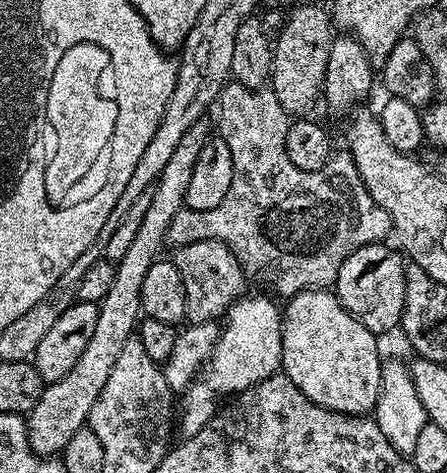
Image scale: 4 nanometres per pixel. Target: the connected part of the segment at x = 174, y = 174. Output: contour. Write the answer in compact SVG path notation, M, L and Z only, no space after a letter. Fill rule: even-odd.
M206 118L198 119L189 133L181 137L173 157L169 157L169 165L161 169L153 190L146 196L149 209L145 209L145 217L141 217L141 226L137 228L137 234L125 252L125 257L115 263L113 289L109 289L109 293L105 293L105 297L98 303L97 325L93 329L93 337L89 337L89 345L85 345L85 353L81 353L77 365L73 365L73 369L69 369L61 381L44 386L41 401L37 401L37 405L33 405L25 417L27 440L33 453L44 457L58 456L65 445L69 445L73 433L87 426L93 401L97 401L105 381L109 381L109 373L113 373L113 364L117 362L121 349L125 349L125 345L136 334L143 309L141 285L145 282L145 273L149 273L149 265L153 265L164 254L169 224L185 206L185 192L189 190L189 180L197 166L197 157L201 157L201 149L213 131L212 124L210 127L207 122Z

